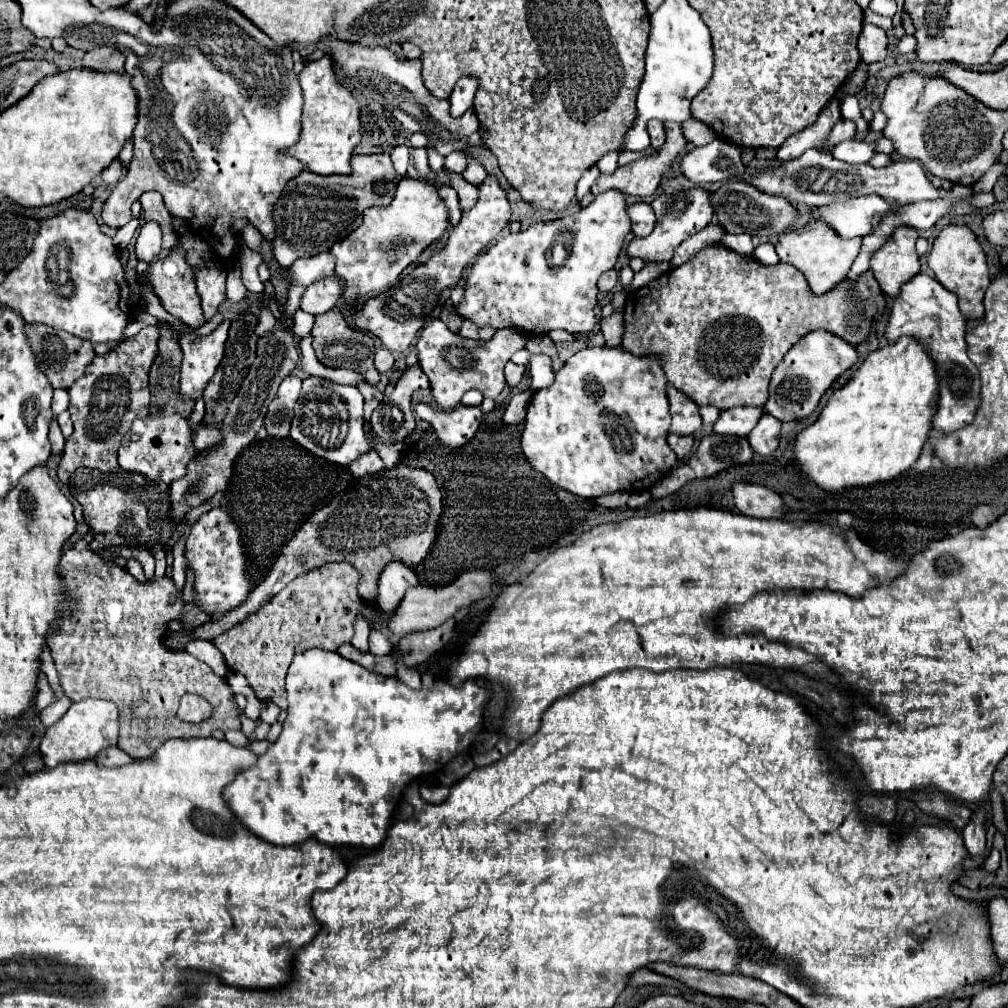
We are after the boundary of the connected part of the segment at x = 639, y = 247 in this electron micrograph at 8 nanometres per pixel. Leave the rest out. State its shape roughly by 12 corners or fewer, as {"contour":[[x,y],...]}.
{"contour":[[703,187],[659,195],[647,237],[629,257],[669,261],[687,237],[709,225],[713,205]]}

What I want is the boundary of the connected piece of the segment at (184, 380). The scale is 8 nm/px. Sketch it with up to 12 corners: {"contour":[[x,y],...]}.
{"contour":[[229,321],[181,333],[181,393],[199,399],[225,353]]}

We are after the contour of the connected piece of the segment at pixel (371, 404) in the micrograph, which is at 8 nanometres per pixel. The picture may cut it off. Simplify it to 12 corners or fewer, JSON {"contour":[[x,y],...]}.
{"contour":[[367,381],[357,383],[365,399],[365,419],[383,401],[383,393]]}

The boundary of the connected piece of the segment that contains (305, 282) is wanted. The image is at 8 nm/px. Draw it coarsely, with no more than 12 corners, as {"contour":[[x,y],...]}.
{"contour":[[331,253],[297,259],[287,269],[289,285],[309,287],[333,275]]}

